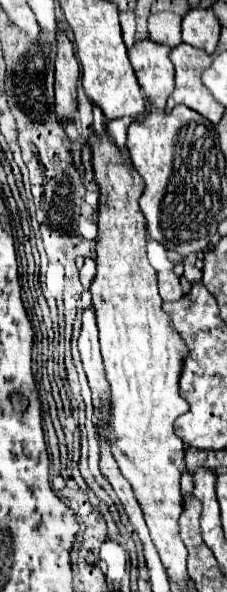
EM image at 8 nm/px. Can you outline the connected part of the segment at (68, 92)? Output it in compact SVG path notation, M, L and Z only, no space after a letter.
M58 32L56 52L56 112L62 120L68 120L76 112L76 82L80 74L78 60L74 56L72 42L64 32Z

